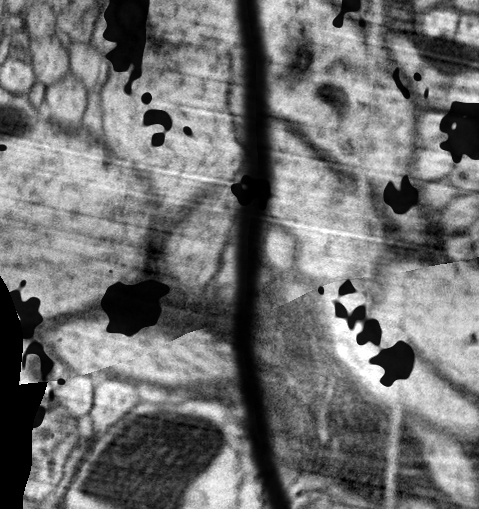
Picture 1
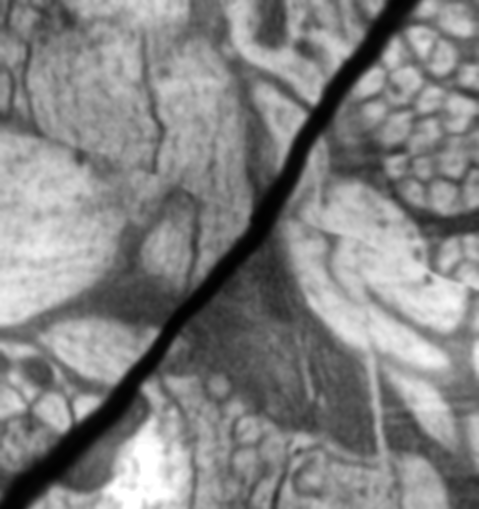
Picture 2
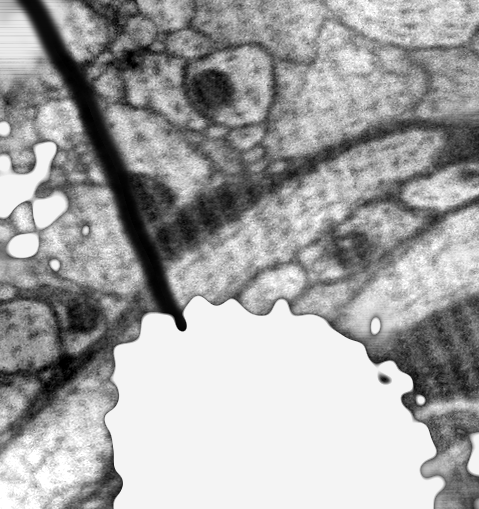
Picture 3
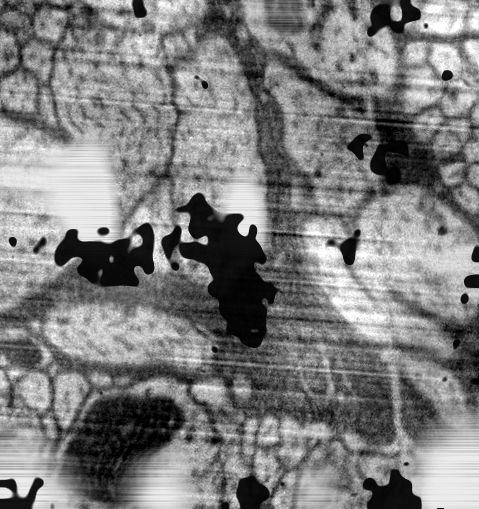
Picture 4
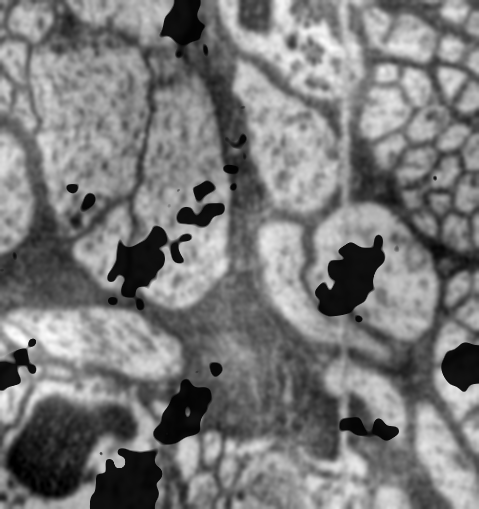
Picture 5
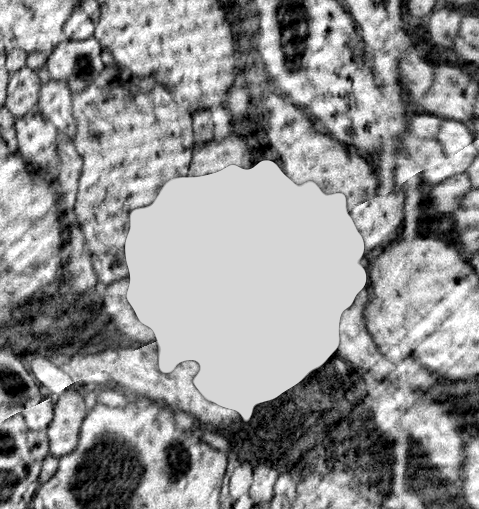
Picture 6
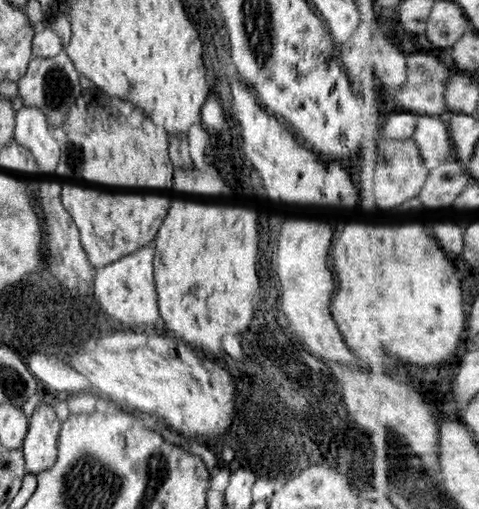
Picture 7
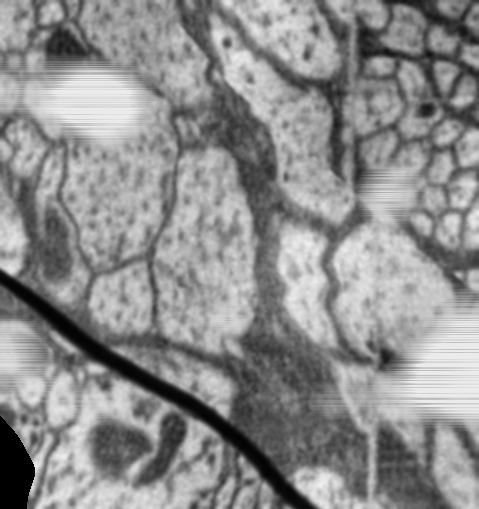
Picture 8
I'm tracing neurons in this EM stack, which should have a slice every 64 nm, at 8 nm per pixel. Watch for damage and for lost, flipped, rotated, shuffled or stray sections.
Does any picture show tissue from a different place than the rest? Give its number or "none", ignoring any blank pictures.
3

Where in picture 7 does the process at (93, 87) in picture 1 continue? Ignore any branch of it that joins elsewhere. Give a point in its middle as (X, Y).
(32, 129)

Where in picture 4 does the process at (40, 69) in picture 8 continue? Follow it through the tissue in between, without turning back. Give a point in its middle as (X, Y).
(49, 23)

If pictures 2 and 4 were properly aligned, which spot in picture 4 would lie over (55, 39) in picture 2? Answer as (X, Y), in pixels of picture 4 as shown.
(80, 36)

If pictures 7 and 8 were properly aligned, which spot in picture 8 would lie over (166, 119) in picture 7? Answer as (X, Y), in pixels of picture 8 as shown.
(175, 84)

